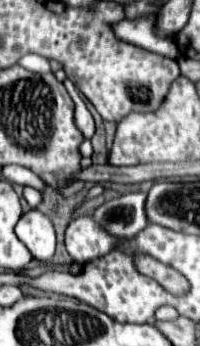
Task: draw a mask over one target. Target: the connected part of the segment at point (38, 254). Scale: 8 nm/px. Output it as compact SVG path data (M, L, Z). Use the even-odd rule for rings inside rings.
M38 209L24 213L16 225L18 239L38 261L50 261L56 250L56 234L52 221Z

